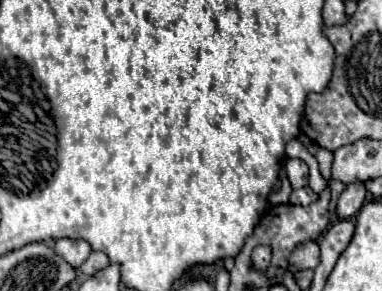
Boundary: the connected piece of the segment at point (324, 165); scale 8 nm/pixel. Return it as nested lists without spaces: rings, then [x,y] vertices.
[[[319,147],[315,157],[317,157],[319,169],[324,179],[329,179],[329,175],[331,175],[331,161],[333,161],[333,153],[331,153],[331,151],[327,151],[327,149],[323,149],[323,147]]]

